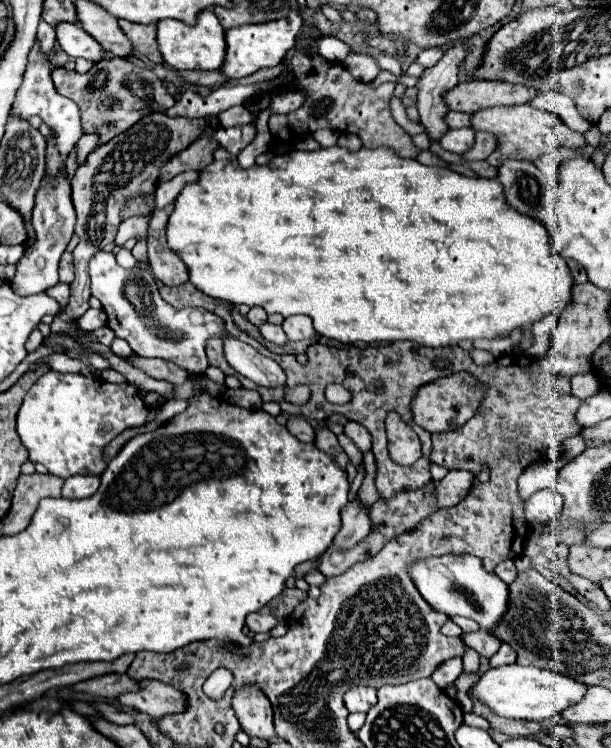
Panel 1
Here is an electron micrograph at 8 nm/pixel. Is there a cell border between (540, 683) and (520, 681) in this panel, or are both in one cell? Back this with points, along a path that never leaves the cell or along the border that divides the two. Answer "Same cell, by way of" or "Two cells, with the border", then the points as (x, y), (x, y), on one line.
Same cell, by way of (536, 675)

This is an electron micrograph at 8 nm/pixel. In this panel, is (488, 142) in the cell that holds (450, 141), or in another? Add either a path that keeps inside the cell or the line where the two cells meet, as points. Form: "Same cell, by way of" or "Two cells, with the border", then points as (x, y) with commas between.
Two cells, with the border (462, 156), (465, 155), (465, 152), (468, 152), (475, 145), (476, 131)

